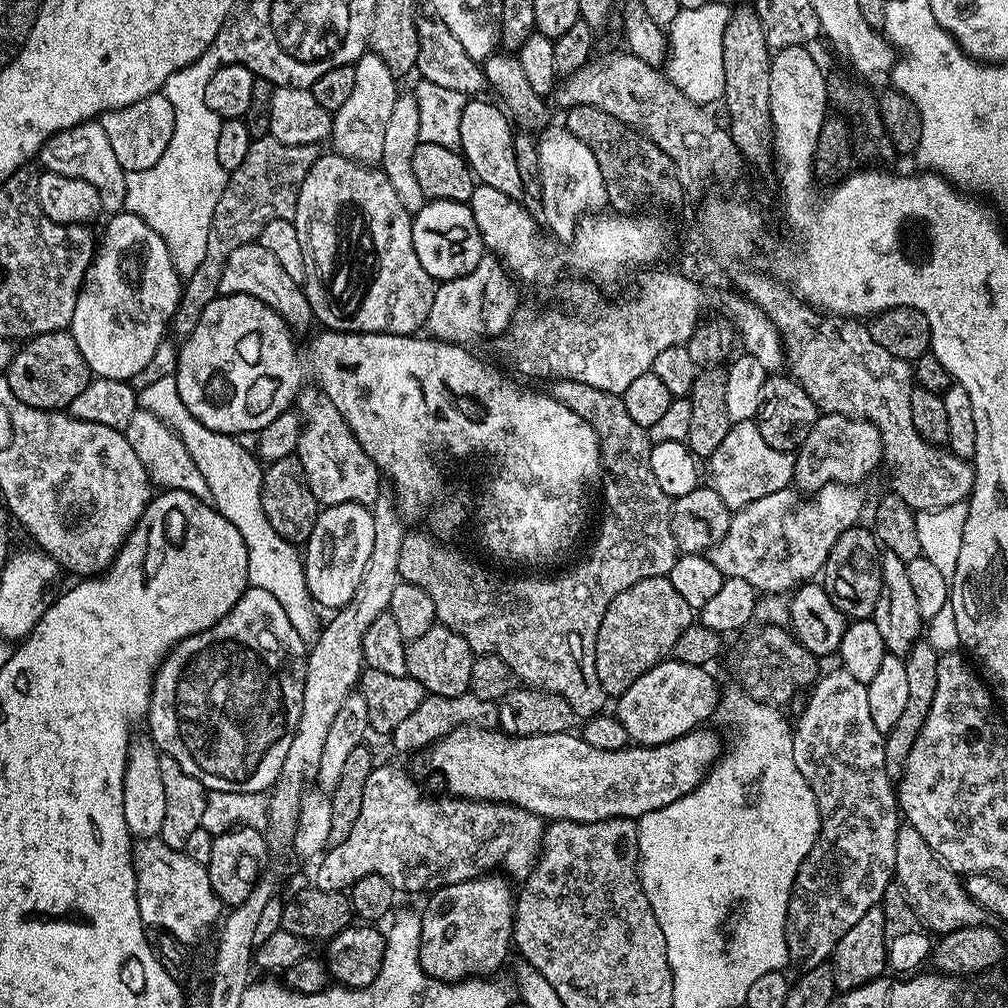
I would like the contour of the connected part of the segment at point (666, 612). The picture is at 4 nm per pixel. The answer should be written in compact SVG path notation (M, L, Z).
M667 576L642 578L610 602L596 635L596 669L605 697L617 698L638 678L672 656L674 642L694 622L694 609L674 590Z

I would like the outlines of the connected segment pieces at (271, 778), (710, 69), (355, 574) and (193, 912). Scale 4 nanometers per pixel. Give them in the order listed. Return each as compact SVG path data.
M250 586L242 594L240 601L214 627L198 632L194 636L187 636L161 660L152 681L152 695L146 709L148 728L152 731L149 732L151 740L163 755L174 758L178 762L178 766L182 766L182 770L186 770L186 774L190 774L192 778L198 778L198 782L202 782L208 792L265 793L275 785L286 754L289 753L290 744L294 741L299 715L302 714L303 683L306 682L308 655L306 641L298 638L298 630L294 630L294 626L290 626L290 618L286 618L286 610L282 610L278 598L274 598L274 594L269 594L266 590L258 590Z
M709 2L697 8L681 8L672 27L667 29L670 41L670 55L666 61L666 76L672 84L701 106L723 101L726 90L726 70L724 69L724 31L730 15L729 5Z
M329 504L317 515L302 559L306 586L321 609L337 610L350 602L354 590L362 582L373 545L374 518L371 507L362 504Z
M140 838L134 844L136 897L145 925L174 934L185 946L192 943L222 916L222 901L208 877L207 867L191 860L188 853L171 848L161 838Z

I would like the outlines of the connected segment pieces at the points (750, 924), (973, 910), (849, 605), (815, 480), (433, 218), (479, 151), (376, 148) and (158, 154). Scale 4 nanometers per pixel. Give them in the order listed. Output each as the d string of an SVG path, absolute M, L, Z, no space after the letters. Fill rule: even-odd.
M737 692L723 699L723 707L729 709L732 717L734 740L730 752L725 751L717 762L709 769L708 774L699 786L690 794L676 799L668 806L658 810L648 811L640 816L637 821L639 830L640 863L638 871L644 893L652 901L652 913L658 919L659 928L666 938L668 947L668 961L670 968L744 968L744 964L756 962L756 968L764 964L773 972L779 972L780 960L788 964L788 956L780 956L780 952L788 952L788 948L780 948L780 940L785 938L785 918L788 916L789 898L792 896L793 882L796 880L797 870L816 844L817 835L820 833L820 811L817 800L809 783L803 778L794 762L793 727L791 721L784 718L783 712L777 705L762 703L753 700L750 696Z
M911 826L896 829L894 876L898 884L900 880L904 896L909 892L912 892L912 896L916 896L916 904L920 904L920 911L915 915L919 916L933 933L943 934L959 928L969 928L985 919L985 910L972 900L965 888L965 881L932 853L922 834L918 834L918 830L914 830Z
M864 526L846 530L842 534L842 538L838 538L838 542L834 542L834 546L824 563L822 583L824 589L828 591L828 597L834 602L834 606L838 606L838 610L842 610L845 617L852 620L866 620L871 617L872 611L876 609L876 603L880 597L880 561L878 557L881 552L881 545L875 535Z
M837 412L821 415L810 430L804 445L794 456L794 484L804 494L814 494L827 484L856 486L872 468L880 468L884 447L878 430L868 420L857 420L855 416L843 416Z
M428 200L424 203L422 210L415 212L412 218L412 241L418 262L422 262L422 270L437 282L474 272L486 256L484 239L478 230L478 222L474 222L471 207L453 200Z
M484 98L469 99L463 108L459 127L462 154L479 183L492 186L494 190L500 190L507 197L523 201L524 183L518 171L518 165L515 163L513 146L515 133L511 119L497 103L480 99Z
M371 50L361 55L353 68L355 70L354 89L346 98L345 105L333 113L330 145L332 144L331 149L335 155L374 166L382 161L386 125L394 110L395 102L399 98L400 89L396 86L397 77L386 66L386 62L383 62L382 58L378 58Z
M158 91L125 108L105 112L98 123L106 130L114 158L118 158L125 173L141 172L154 166L154 162L166 154L166 146L170 146L176 126L176 108L164 97L163 91Z

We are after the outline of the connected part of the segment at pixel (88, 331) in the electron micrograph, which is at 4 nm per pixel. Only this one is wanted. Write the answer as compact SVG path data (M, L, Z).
M121 210L107 217L108 225L104 228L104 237L99 237L98 247L95 249L92 257L92 265L88 268L88 273L84 275L84 282L80 286L80 293L76 299L74 306L74 318L70 325L72 337L78 342L78 348L82 350L82 358L86 358L88 363L88 371L93 377L108 378L113 374L128 374L124 372L132 372L136 368L136 352L152 352L160 344L160 339L164 336L164 327L169 327L170 321L176 315L176 308L180 305L180 293L182 291L182 278L176 273L174 262L170 258L170 250L156 231L153 230L147 222L134 213Z

